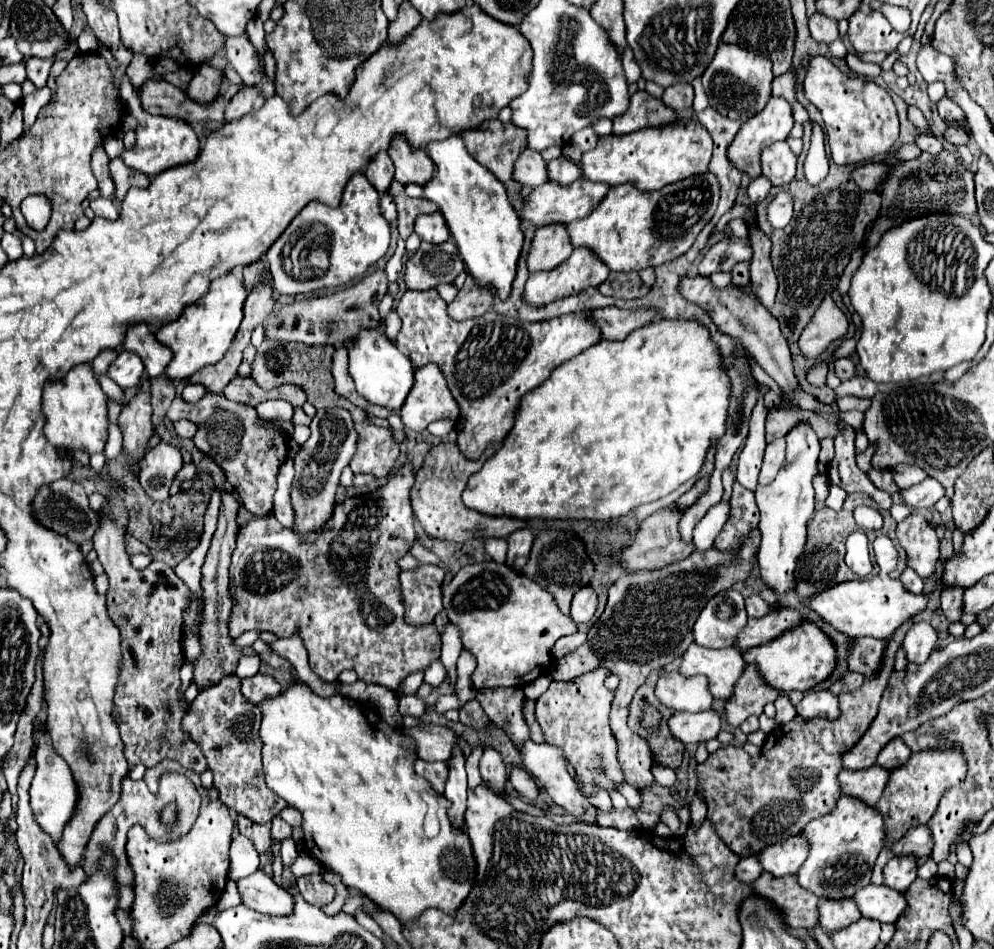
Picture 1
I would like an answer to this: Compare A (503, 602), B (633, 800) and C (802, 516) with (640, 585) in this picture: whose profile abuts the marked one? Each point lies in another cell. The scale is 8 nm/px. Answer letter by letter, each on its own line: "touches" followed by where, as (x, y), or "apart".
A: touches (551, 664)
B: touches (632, 784)
C: touches (757, 547)

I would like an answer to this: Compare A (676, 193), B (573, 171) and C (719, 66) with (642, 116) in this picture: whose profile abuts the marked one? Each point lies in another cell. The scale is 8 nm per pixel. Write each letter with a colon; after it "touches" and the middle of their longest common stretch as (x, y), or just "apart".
A: apart
B: apart
C: apart

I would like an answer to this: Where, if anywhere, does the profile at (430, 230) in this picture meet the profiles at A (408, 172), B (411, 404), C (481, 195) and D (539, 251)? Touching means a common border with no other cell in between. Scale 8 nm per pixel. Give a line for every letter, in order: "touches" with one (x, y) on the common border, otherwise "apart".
A: apart
B: apart
C: touches (445, 222)
D: apart

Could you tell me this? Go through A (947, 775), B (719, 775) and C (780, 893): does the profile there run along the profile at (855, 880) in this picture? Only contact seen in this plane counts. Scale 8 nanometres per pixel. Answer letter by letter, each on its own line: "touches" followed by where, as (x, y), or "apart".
A: touches (883, 822)
B: touches (821, 815)
C: touches (805, 888)

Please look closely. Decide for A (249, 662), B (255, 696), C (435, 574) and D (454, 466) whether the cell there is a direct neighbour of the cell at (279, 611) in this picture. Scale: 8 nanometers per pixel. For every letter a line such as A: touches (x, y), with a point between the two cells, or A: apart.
A: apart
B: apart
C: touches (403, 607)
D: touches (409, 497)

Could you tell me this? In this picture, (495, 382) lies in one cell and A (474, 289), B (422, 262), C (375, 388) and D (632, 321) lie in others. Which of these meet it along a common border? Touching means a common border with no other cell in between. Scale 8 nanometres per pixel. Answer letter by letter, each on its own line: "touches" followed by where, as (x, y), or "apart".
A: touches (466, 318)
B: touches (421, 290)
C: touches (405, 353)
D: touches (594, 325)

